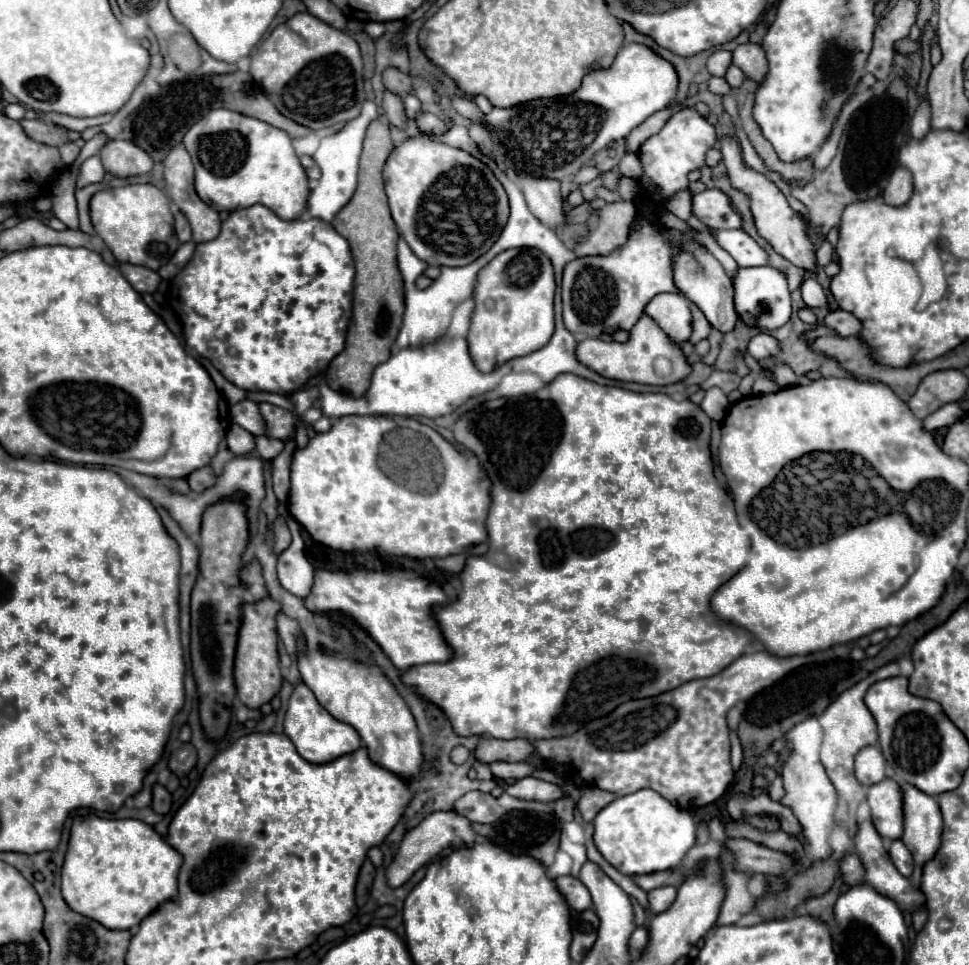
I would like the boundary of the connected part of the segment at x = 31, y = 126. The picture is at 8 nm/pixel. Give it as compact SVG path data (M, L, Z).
M20 119L18 121L20 127L26 131L26 135L30 135L30 139L34 139L36 143L44 143L44 145L50 145L50 147L58 147L62 143L66 143L66 131L62 129L56 129L56 127L50 127L38 119L32 119L32 121L26 121L26 119Z

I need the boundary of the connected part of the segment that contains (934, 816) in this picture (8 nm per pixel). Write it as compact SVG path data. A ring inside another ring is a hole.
M904 785L904 835L902 841L910 849L914 861L924 865L940 847L942 813L934 797Z

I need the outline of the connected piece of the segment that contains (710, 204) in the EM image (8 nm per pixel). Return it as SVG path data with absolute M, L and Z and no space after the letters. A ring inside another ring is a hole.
M706 189L692 199L692 213L712 229L740 229L742 217L720 189Z

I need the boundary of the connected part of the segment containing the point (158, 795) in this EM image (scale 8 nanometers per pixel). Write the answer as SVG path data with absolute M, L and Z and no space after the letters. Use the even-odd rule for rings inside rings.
M154 785L154 801L152 801L152 809L160 815L166 815L172 807L172 797L166 791L166 787L162 785Z

